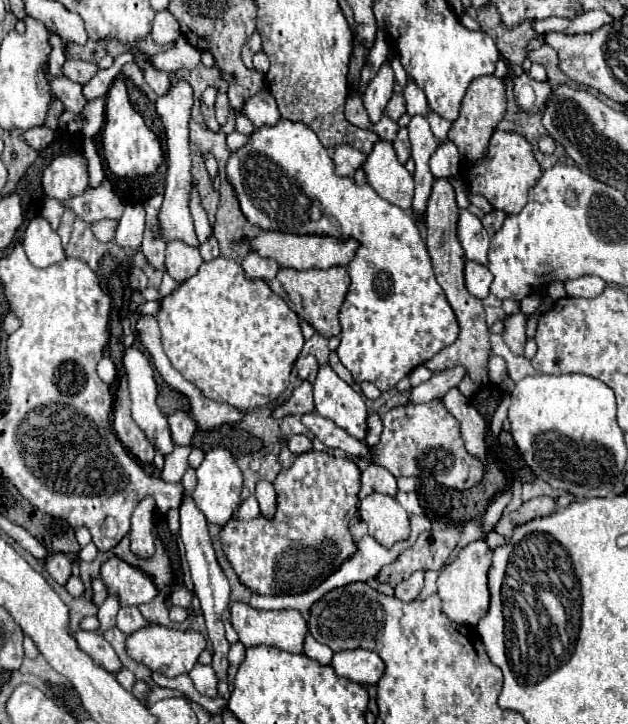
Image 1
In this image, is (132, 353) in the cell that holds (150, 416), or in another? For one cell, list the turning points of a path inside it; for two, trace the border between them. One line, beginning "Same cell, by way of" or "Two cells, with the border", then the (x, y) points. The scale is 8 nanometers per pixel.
Same cell, by way of (150, 401)

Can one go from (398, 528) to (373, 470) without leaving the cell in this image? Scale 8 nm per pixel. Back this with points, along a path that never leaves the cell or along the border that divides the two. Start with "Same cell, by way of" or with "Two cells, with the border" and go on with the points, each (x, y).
Two cells, with the border (359, 500), (364, 499), (364, 497), (367, 497), (368, 495), (370, 495), (370, 493), (373, 493), (374, 491), (395, 497)

